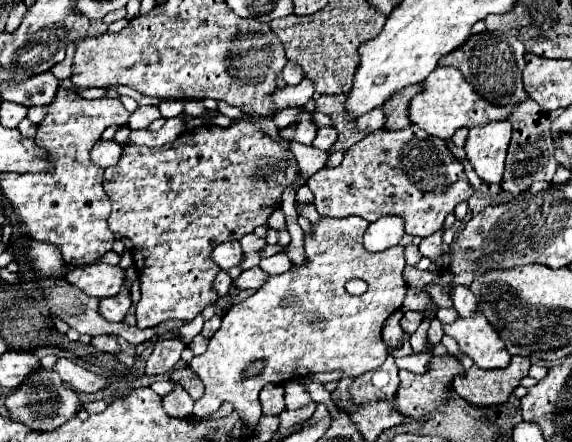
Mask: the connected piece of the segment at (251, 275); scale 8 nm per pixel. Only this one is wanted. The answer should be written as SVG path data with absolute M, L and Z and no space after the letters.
M250 268L244 270L236 280L234 280L234 288L238 290L258 290L264 280L268 280L270 274L266 274L262 268Z

